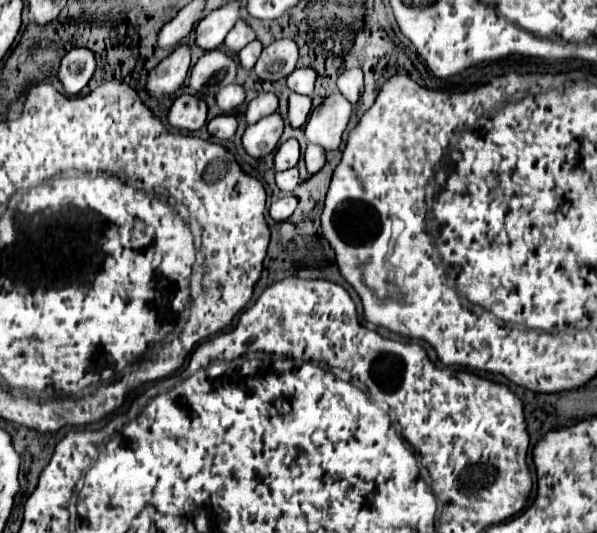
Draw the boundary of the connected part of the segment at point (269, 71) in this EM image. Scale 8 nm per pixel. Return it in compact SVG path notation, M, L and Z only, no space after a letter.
M280 38L266 46L254 66L254 72L262 80L286 78L298 62L298 44L290 38Z

